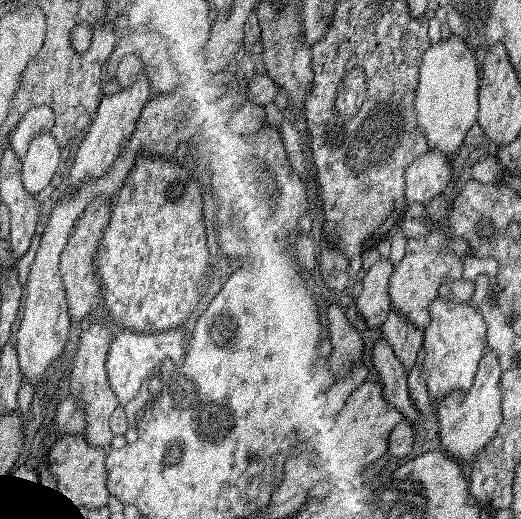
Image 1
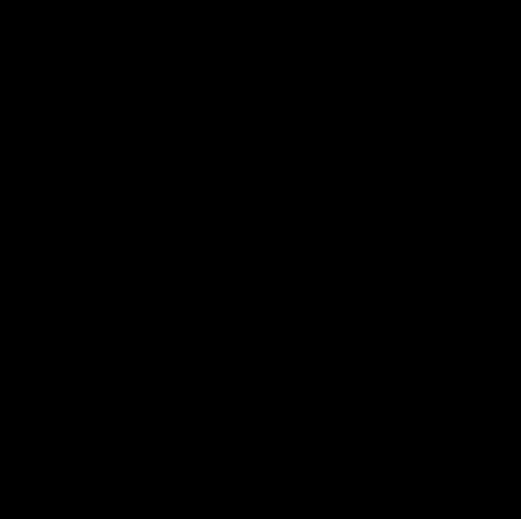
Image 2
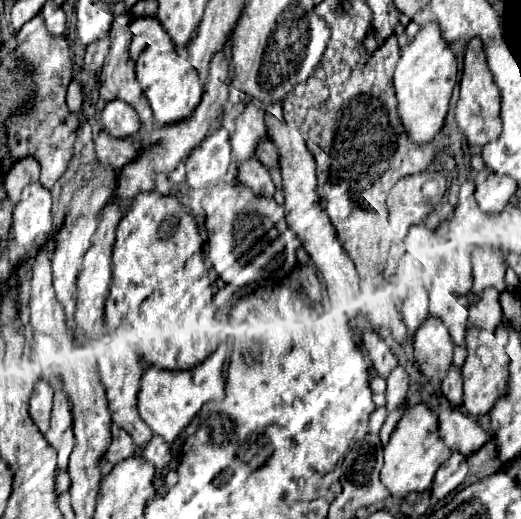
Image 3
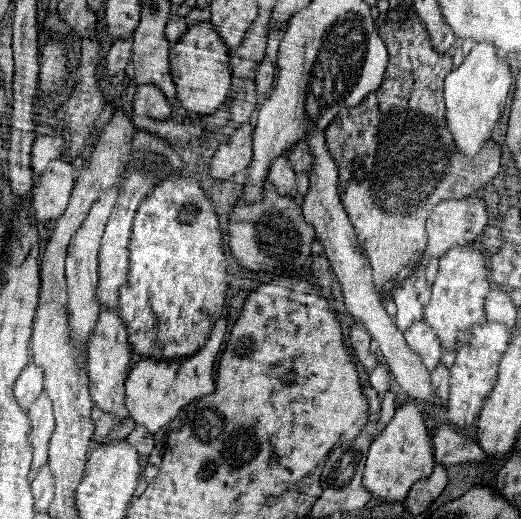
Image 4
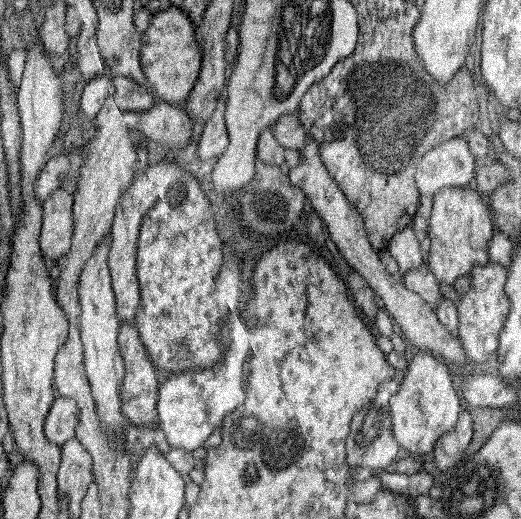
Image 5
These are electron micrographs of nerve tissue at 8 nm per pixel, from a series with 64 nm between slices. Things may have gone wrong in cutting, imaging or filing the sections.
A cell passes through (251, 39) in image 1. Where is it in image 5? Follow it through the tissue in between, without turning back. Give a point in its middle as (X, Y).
(232, 35)

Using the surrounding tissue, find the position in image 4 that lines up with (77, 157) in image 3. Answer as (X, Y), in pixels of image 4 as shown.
(104, 135)

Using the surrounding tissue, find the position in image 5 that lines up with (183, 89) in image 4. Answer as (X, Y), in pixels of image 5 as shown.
(155, 74)

